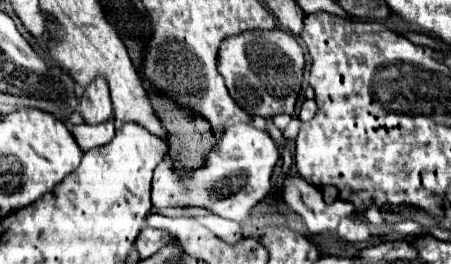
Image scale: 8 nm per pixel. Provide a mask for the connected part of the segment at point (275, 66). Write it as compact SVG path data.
M253 29L223 39L217 53L217 71L223 75L233 101L249 115L273 117L295 111L301 91L305 55L297 39L281 29Z

